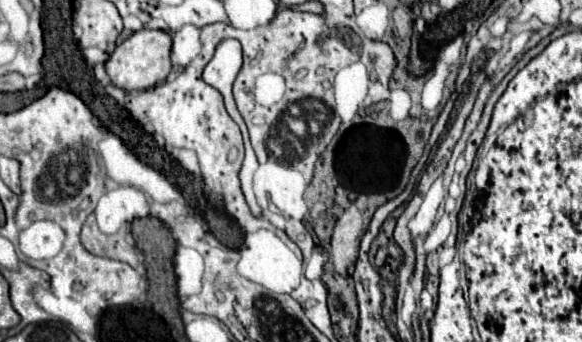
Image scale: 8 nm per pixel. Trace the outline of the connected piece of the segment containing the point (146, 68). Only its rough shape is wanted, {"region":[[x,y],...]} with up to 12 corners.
{"region":[[141,29],[115,47],[105,71],[123,91],[171,73],[169,33]]}

